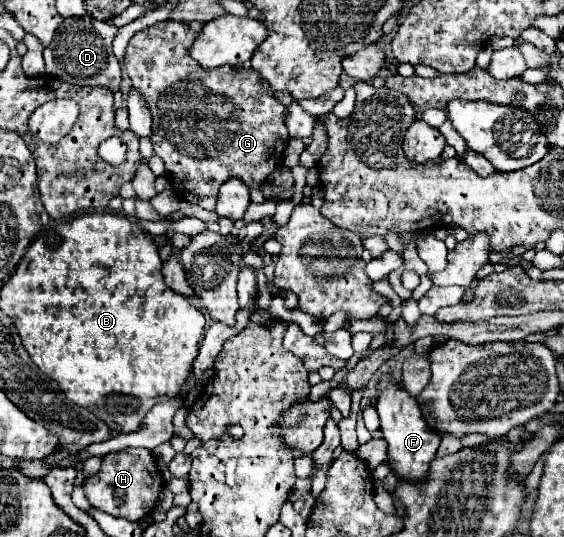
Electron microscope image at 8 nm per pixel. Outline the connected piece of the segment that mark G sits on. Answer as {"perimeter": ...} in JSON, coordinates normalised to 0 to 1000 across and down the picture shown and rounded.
{"perimeter":[[[316,39],[277,43],[238,61],[223,88],[220,117],[227,143],[241,155],[241,162],[248,162],[255,188],[270,207],[273,236],[266,259],[273,289],[291,300],[294,318],[305,330],[301,337],[309,341],[309,359],[362,389],[379,389],[387,348],[408,330],[422,330],[443,348],[461,348],[500,304],[500,285],[514,251],[504,236],[507,199],[493,192],[479,169],[465,166],[465,143],[454,140],[454,132],[418,132],[411,125],[365,132],[333,102],[333,88],[344,80],[348,65],[348,58]]]}

